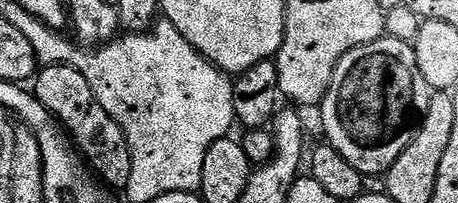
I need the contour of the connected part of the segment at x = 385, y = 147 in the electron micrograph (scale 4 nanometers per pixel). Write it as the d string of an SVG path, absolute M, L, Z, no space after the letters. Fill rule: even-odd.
M385 37L369 43L366 51L364 54L372 55L362 56L353 67L351 58L340 62L318 114L328 134L327 142L358 173L383 176L402 157L406 145L414 141L434 92L426 85L422 69L418 69L413 44ZM344 71L348 72L344 75Z

